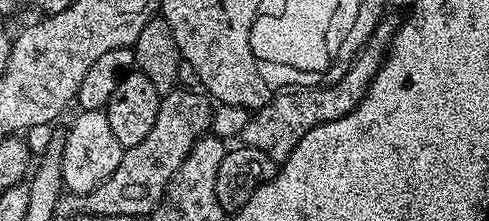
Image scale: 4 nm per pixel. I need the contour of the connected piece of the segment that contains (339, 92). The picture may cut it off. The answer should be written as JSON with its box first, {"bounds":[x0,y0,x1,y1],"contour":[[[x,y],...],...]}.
{"bounds":[243,16,401,162],"contour":[[[380,16],[375,21],[368,39],[363,41],[355,63],[348,67],[346,74],[338,82],[318,88],[297,87],[296,92],[277,91],[266,106],[252,112],[250,122],[246,122],[243,143],[254,150],[262,150],[262,154],[266,154],[272,160],[283,162],[286,158],[290,158],[294,146],[298,146],[298,142],[302,142],[302,138],[306,138],[310,130],[350,114],[362,102],[378,70],[388,59],[388,49],[392,47],[392,38],[401,23],[401,17]]]}

